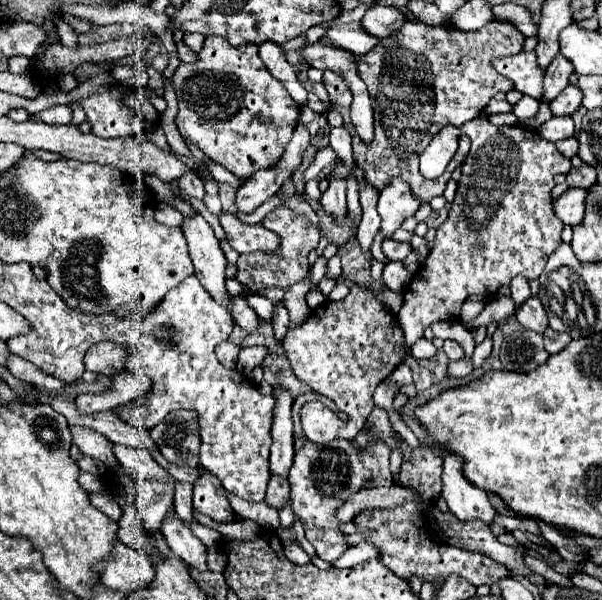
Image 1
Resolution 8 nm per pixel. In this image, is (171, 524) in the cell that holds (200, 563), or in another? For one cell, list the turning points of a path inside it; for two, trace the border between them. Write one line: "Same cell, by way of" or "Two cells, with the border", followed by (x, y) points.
Same cell, by way of (191, 560), (178, 542)

